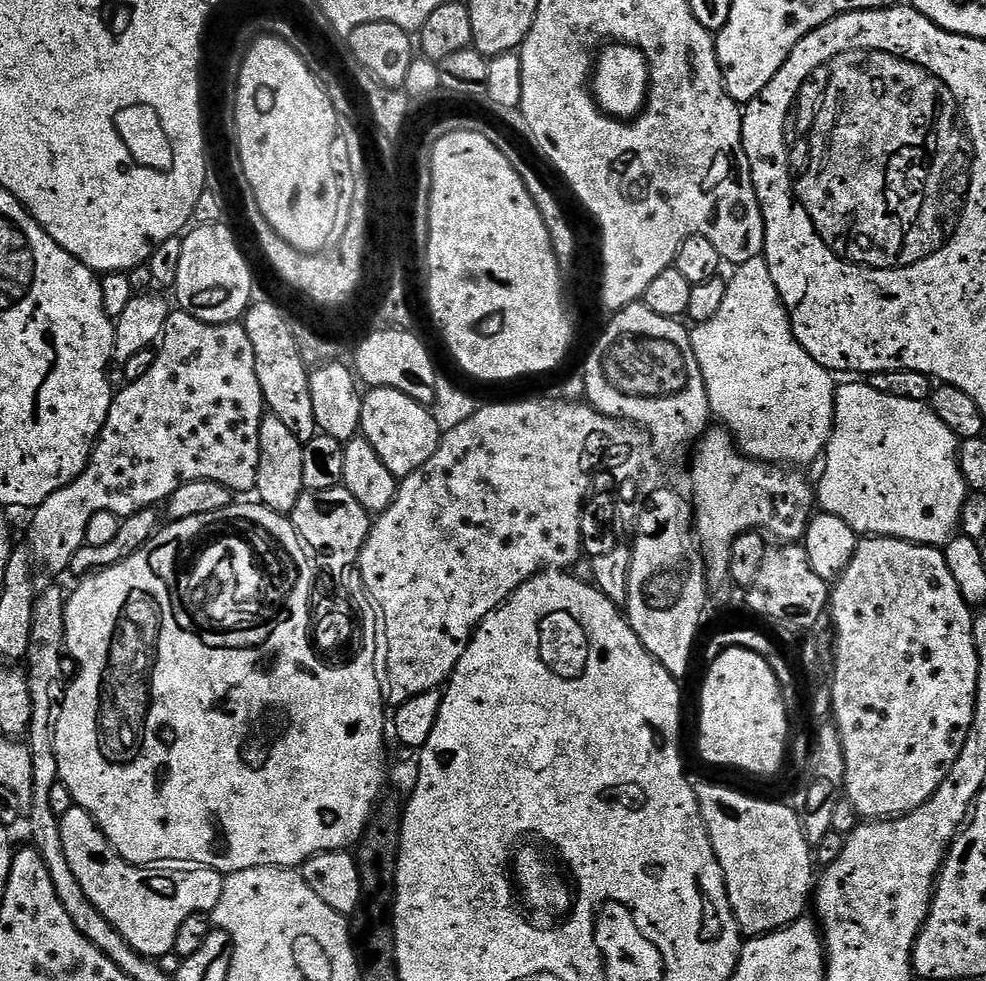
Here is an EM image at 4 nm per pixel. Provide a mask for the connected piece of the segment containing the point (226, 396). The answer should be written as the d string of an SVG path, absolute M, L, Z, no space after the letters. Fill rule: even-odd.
M172 310L168 313L164 334L160 337L155 352L156 361L133 384L126 385L121 392L119 389L113 395L108 417L103 430L100 432L100 439L96 441L93 447L92 456L88 460L88 465L84 468L84 473L76 480L69 482L62 490L50 494L50 498L46 498L46 502L42 502L40 507L35 509L33 516L36 517L32 520L32 530L28 534L28 540L32 543L33 550L36 551L37 562L45 564L52 572L60 572L63 568L65 571L71 565L74 554L85 545L86 522L90 522L90 518L94 518L94 514L98 512L113 512L122 518L132 516L135 512L141 512L144 508L159 505L159 500L160 503L167 501L168 497L174 494L174 490L178 490L184 484L189 484L195 480L213 480L232 489L233 493L236 494L240 494L240 492L251 493L255 489L258 462L260 461L260 424L266 415L266 405L262 398L262 390L254 366L254 346L250 346L250 338L246 334L243 323L207 324L198 318L194 318L189 312Z

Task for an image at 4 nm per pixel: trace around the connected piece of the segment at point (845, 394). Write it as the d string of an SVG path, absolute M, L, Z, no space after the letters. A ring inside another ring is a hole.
M866 382L841 383L836 389L836 422L822 457L823 464L820 488L818 484L819 507L825 513L842 518L857 534L890 536L893 540L908 540L911 544L944 546L961 527L961 516L970 489L960 469L958 437L923 400L891 396L882 390L874 390L874 386Z

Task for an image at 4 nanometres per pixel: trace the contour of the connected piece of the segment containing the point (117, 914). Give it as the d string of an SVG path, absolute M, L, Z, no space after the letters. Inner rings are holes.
M74 807L59 819L70 869L86 896L114 931L140 955L164 956L176 944L184 923L199 912L211 914L222 898L224 876L201 866L141 866L123 860L84 808Z

